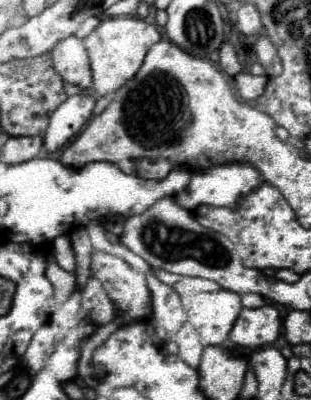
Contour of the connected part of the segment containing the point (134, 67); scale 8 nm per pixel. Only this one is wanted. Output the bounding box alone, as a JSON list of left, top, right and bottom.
[85,16,161,96]

